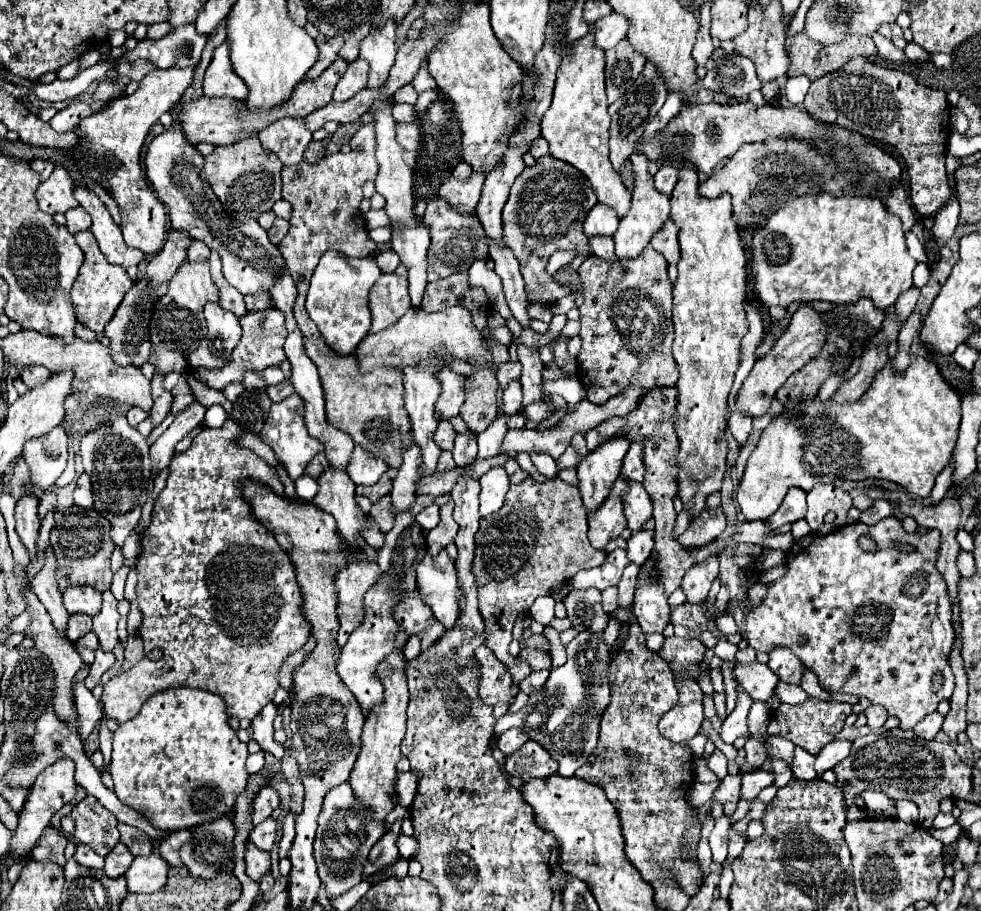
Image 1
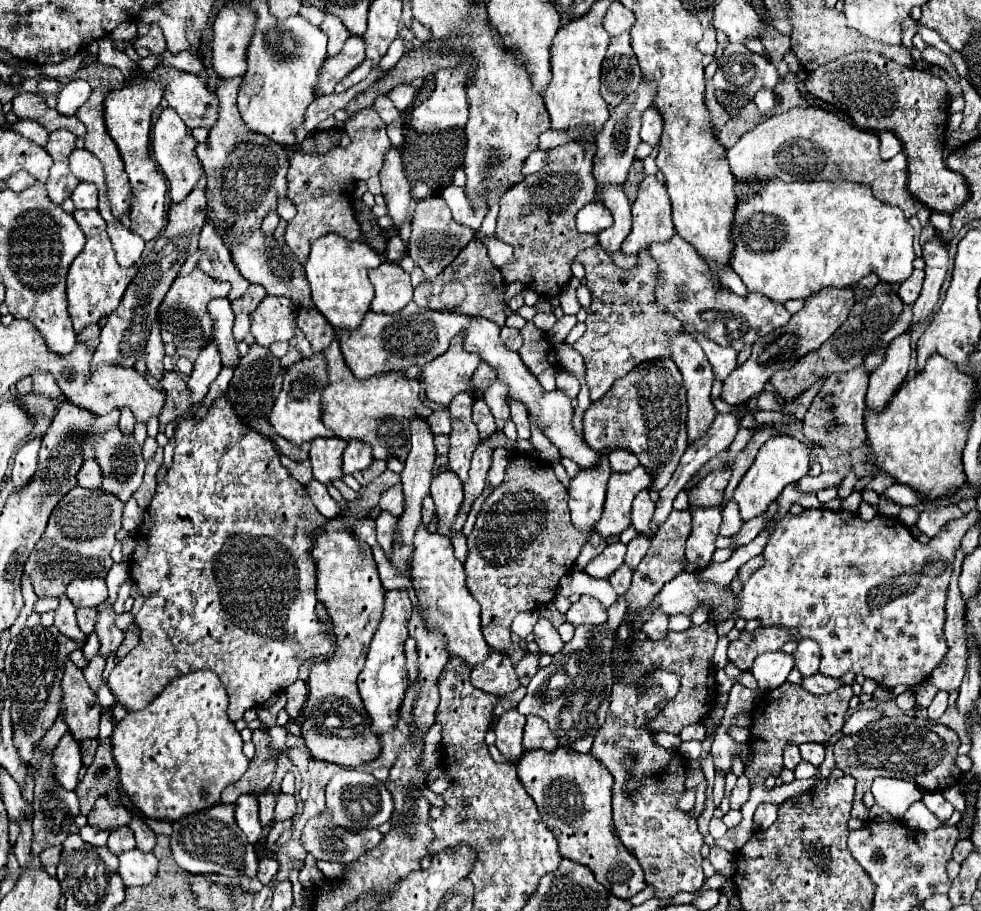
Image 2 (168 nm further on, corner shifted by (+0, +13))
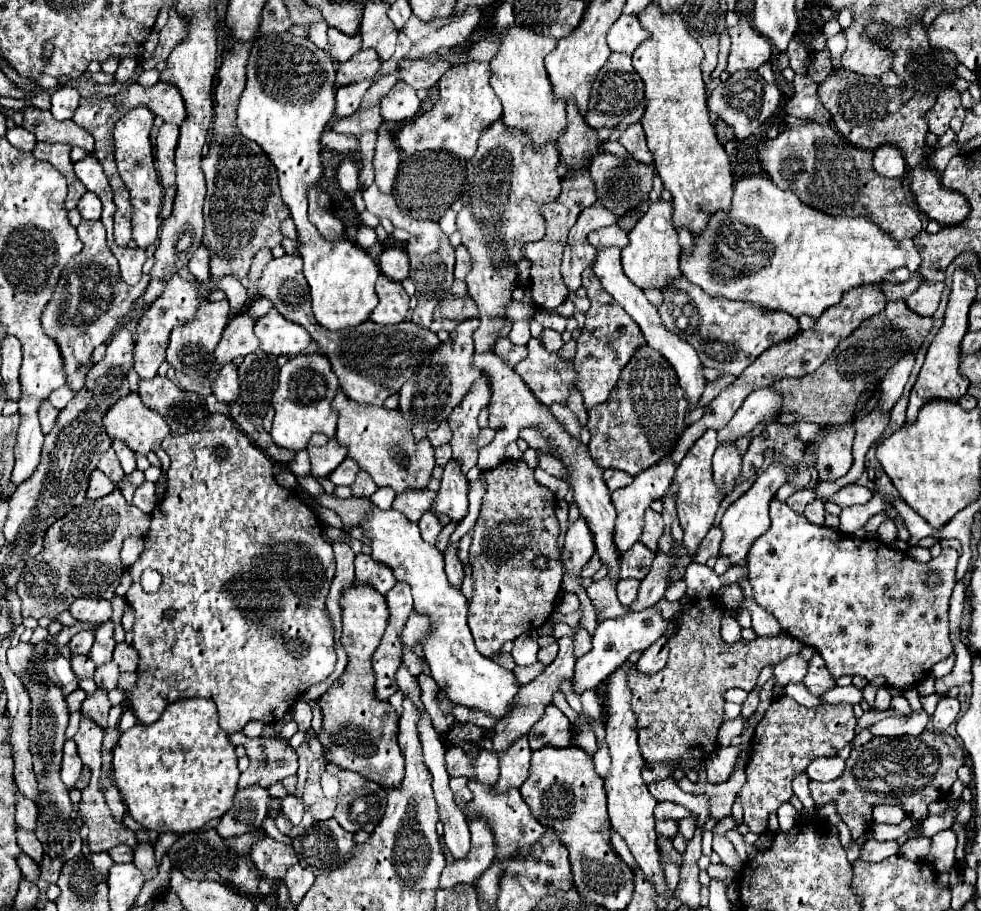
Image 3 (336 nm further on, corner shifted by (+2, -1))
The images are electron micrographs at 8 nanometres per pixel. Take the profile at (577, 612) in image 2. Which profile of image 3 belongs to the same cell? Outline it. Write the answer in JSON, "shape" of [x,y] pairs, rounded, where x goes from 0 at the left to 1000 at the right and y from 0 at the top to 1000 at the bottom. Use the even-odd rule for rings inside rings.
{"shape":[[[591,687],[591,692],[589,692],[587,698],[585,698],[585,718],[587,718],[587,722],[595,720],[601,711],[603,711],[603,707],[601,707],[601,696],[597,694],[597,689]]]}

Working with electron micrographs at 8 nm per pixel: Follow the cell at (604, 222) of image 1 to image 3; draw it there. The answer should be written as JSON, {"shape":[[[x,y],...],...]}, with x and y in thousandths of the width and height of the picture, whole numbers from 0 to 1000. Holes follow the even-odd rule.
{"shape":[[[626,246],[626,248],[618,248],[618,250],[612,250],[608,255],[601,255],[599,257],[599,266],[606,270],[606,272],[618,272],[618,270],[630,270],[630,272],[636,272],[640,268],[640,259],[638,255]]]}

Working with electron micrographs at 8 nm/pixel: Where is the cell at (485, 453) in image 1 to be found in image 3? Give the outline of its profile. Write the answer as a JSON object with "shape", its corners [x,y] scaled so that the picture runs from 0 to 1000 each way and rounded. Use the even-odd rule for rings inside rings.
{"shape":[[[457,597],[455,606],[453,606],[453,615],[455,615],[457,637],[463,643],[469,643],[471,641],[471,632],[473,632],[473,621],[471,621],[471,617],[467,613],[467,597]]]}

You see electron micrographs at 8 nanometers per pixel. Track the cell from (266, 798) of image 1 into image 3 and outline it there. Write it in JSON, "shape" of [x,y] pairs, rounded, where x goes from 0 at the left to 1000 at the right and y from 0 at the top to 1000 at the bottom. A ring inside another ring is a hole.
{"shape":[[[273,915],[263,918],[263,922],[257,926],[255,942],[265,957],[271,957],[271,962],[279,966],[287,966],[292,962],[292,955],[304,946],[298,929],[281,924]]]}

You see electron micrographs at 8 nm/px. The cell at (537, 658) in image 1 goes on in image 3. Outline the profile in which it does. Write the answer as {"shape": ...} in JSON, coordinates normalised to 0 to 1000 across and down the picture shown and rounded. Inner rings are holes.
{"shape":[[[567,705],[557,707],[557,709],[550,711],[550,727],[552,729],[561,729],[567,722],[567,718],[569,718],[569,707]]]}

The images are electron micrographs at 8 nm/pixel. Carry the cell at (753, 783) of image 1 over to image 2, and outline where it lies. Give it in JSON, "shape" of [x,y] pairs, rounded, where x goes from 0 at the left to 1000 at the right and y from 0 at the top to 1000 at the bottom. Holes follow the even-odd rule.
{"shape":[[[754,852],[746,867],[746,874],[744,874],[744,887],[754,889],[756,883],[762,878],[762,874],[765,874],[765,858],[760,852]]]}

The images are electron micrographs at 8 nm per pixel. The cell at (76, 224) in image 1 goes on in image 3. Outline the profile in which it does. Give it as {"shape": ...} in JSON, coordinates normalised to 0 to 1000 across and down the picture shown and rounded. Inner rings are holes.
{"shape":[[[88,211],[82,222],[80,222],[80,233],[84,235],[86,241],[100,241],[102,239],[102,233],[104,233],[104,224],[102,224],[102,217],[94,211]]]}

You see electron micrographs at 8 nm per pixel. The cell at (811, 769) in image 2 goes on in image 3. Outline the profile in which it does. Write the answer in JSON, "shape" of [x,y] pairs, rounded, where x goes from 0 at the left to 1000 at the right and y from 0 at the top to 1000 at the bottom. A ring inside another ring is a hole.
{"shape":[[[942,801],[938,808],[913,808],[913,810],[895,808],[866,825],[866,832],[862,834],[862,843],[856,854],[846,858],[827,856],[825,859],[826,872],[832,883],[852,880],[854,894],[860,900],[860,905],[866,909],[869,920],[877,920],[887,911],[887,896],[889,896],[889,887],[893,883],[917,883],[922,887],[922,891],[932,900],[932,909],[936,909],[936,905],[944,898],[946,885],[954,878],[966,876],[968,865],[977,854],[975,845],[979,839],[983,839],[983,823],[975,817],[975,812],[968,806],[950,806],[950,804]]]}

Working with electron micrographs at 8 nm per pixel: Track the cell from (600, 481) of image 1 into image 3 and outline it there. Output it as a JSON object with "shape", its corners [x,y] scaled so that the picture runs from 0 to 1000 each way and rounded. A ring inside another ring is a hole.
{"shape":[[[589,566],[577,584],[577,593],[575,593],[575,606],[573,606],[573,617],[577,621],[577,626],[591,630],[593,621],[599,617],[599,613],[608,606],[606,599],[606,586],[599,577],[599,573]]]}

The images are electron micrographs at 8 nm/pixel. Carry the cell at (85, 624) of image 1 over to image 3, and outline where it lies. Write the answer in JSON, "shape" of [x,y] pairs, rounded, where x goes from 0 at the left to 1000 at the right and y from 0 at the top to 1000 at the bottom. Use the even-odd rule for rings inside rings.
{"shape":[[[86,692],[86,694],[80,694],[77,698],[73,698],[69,709],[75,718],[90,718],[94,707],[96,707],[96,692]]]}

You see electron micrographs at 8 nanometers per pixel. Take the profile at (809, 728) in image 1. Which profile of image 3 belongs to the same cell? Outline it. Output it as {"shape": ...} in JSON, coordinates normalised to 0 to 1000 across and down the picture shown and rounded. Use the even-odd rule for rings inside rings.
{"shape":[[[801,762],[789,766],[765,814],[760,858],[752,872],[758,885],[758,905],[765,913],[779,915],[783,909],[783,894],[805,878],[809,852],[820,847],[822,839],[834,830],[852,830],[869,814],[871,799],[873,788],[866,773],[836,773],[832,777],[822,777]]]}

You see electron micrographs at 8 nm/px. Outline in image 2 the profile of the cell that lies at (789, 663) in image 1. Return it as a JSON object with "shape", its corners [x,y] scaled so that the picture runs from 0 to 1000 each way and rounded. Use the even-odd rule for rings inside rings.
{"shape":[[[822,700],[813,707],[813,714],[809,716],[809,724],[818,742],[830,742],[836,731],[836,711],[832,709],[832,705]]]}

